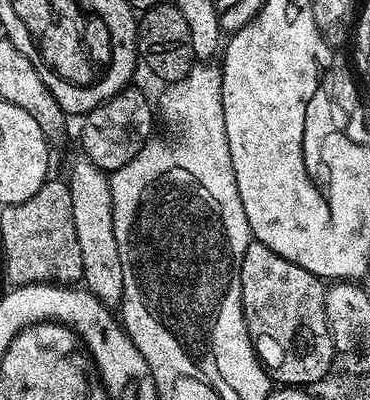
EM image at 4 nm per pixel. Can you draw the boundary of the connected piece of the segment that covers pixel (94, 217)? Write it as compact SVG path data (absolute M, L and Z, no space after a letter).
M78 159L71 165L71 177L67 186L73 203L73 227L77 227L77 243L81 243L83 264L82 284L103 300L108 307L115 307L123 300L123 272L121 251L117 251L117 235L113 235L113 195L106 172L86 159Z

